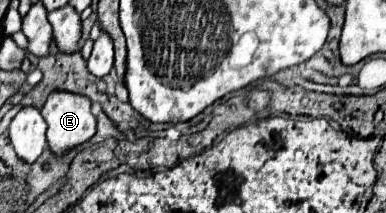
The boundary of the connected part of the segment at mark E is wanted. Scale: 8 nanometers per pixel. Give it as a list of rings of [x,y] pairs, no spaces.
[[[51,92],[41,116],[47,122],[47,146],[61,158],[69,150],[85,144],[95,134],[95,116],[85,96],[71,92]]]

